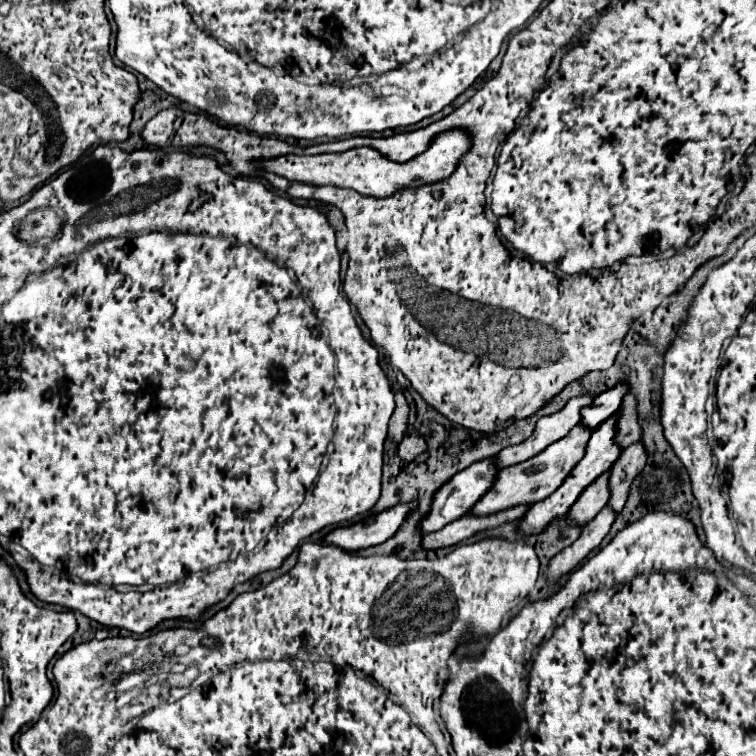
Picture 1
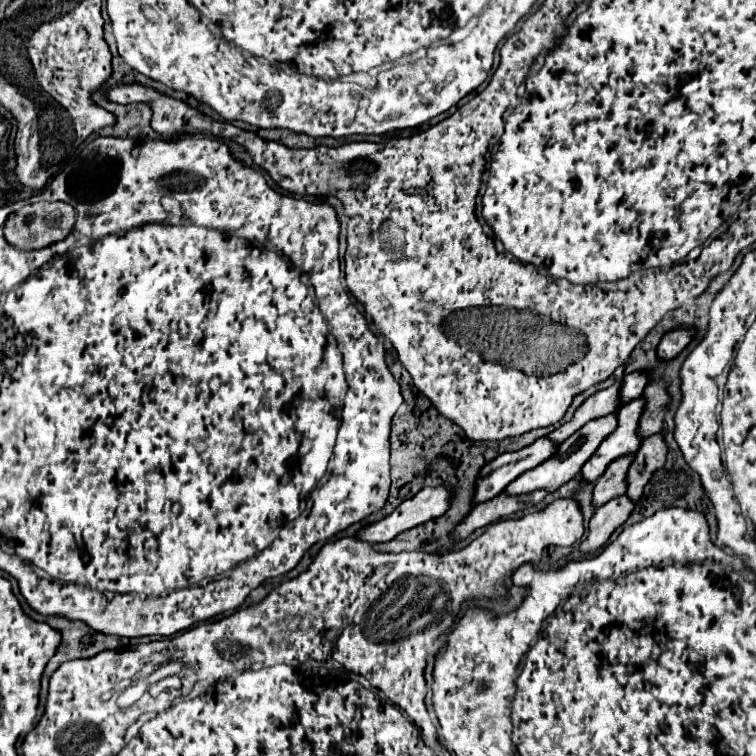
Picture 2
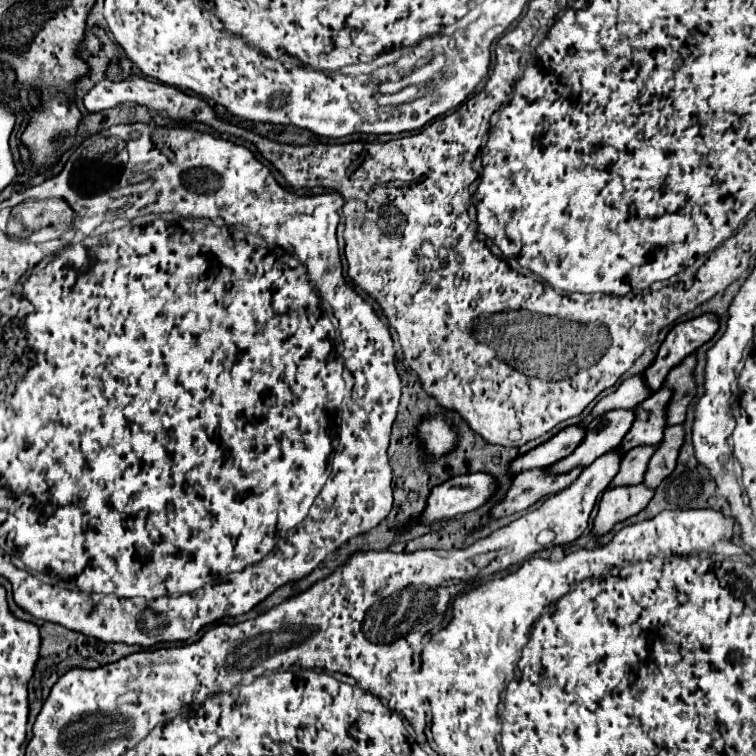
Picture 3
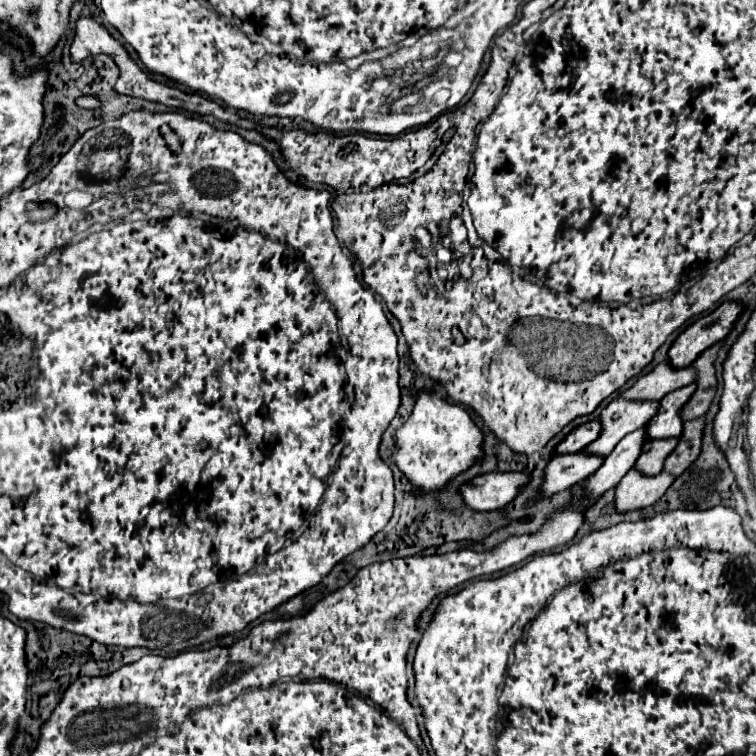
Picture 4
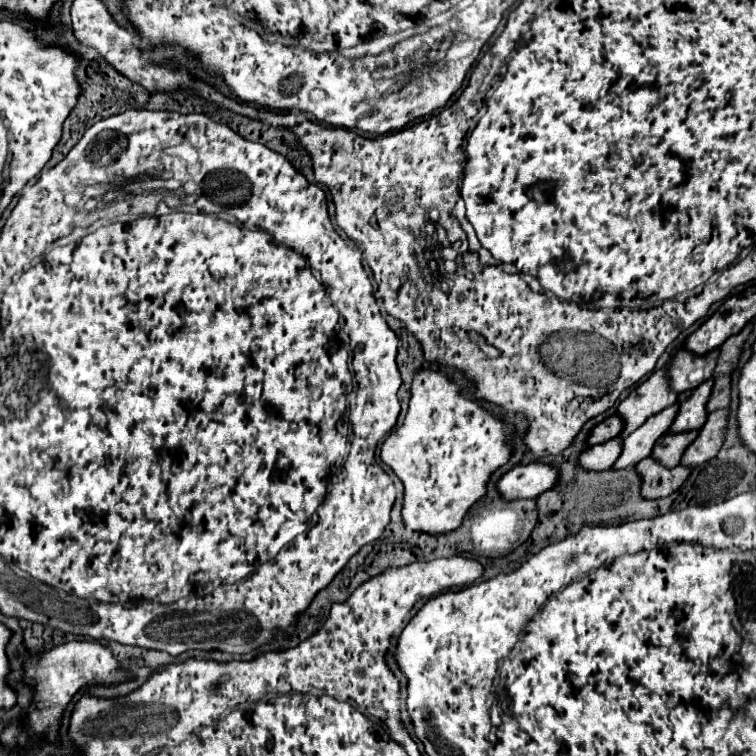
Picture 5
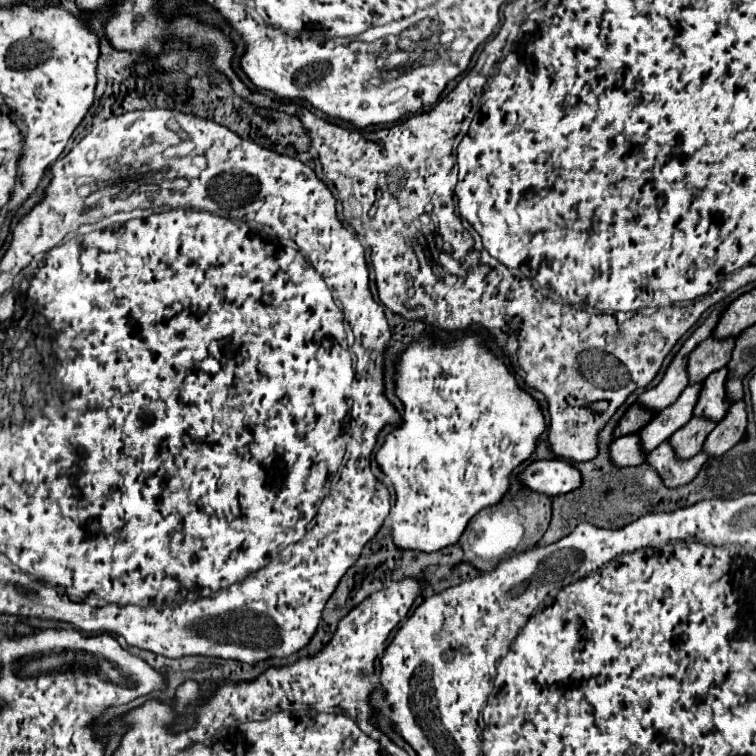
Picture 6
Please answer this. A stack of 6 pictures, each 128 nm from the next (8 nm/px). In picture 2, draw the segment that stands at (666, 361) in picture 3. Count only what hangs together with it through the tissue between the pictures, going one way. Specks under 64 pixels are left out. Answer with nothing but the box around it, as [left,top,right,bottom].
[618,330,694,404]

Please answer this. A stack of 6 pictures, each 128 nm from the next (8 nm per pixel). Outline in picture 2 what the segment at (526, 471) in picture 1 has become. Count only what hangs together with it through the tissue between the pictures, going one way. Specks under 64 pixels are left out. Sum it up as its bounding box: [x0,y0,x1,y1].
[504,414,616,496]

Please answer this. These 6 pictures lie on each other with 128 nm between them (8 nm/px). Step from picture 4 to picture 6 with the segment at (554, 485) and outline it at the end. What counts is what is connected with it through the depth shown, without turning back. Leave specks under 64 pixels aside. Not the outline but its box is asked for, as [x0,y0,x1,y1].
[608,434,644,466]

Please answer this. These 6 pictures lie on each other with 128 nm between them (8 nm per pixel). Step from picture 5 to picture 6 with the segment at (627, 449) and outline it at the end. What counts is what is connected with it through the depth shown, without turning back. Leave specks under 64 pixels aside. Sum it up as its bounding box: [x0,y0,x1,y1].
[640,384,700,454]

